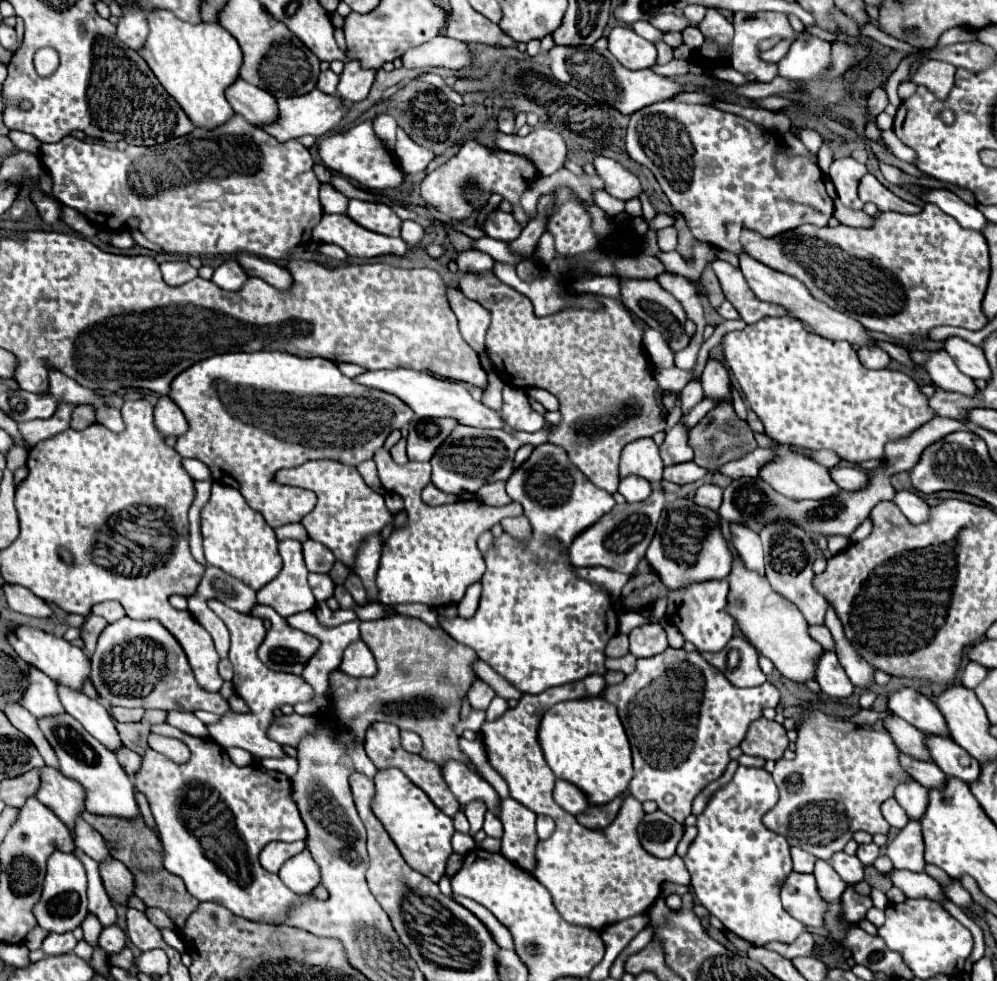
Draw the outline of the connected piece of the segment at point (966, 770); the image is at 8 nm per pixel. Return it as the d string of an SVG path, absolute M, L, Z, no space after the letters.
M926 735L928 737L928 749L932 753L932 761L948 775L948 777L958 777L966 783L976 781L980 775L978 761L968 755L968 751L960 749L950 737L940 737L940 735Z

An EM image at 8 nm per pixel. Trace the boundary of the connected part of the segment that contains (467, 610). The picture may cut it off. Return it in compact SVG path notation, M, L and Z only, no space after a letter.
M474 583L466 591L464 599L458 603L458 617L462 617L462 619L472 617L478 609L478 601L480 601L480 583Z

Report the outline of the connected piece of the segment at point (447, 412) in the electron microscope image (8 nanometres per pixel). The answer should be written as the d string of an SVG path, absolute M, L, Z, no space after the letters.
M414 369L368 371L368 373L360 375L360 377L356 377L354 381L400 397L406 405L412 407L412 411L418 417L452 417L460 425L480 427L480 429L502 429L504 427L500 413L494 411L494 409L490 409L490 407L486 407L486 405L482 405L480 401L474 401L466 387L462 387L456 381L438 379L438 377L434 377L432 373L426 373L426 371L414 371Z

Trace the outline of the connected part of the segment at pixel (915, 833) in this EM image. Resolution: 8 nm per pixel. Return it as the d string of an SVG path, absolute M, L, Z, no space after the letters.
M908 821L908 825L898 833L898 837L886 847L886 857L892 861L894 869L924 871L924 839L920 821Z

